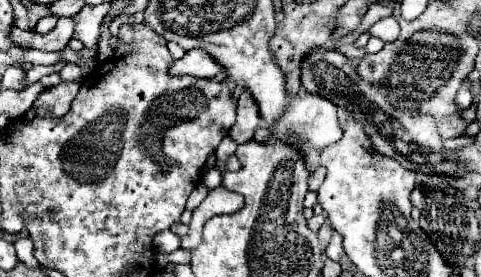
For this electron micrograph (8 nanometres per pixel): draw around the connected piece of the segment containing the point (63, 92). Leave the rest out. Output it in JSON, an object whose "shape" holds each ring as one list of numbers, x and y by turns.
{"shape":[[60,82,54,88,46,88,34,100,34,112,42,118,60,118,70,110,74,96,78,94,80,84,76,82]]}

